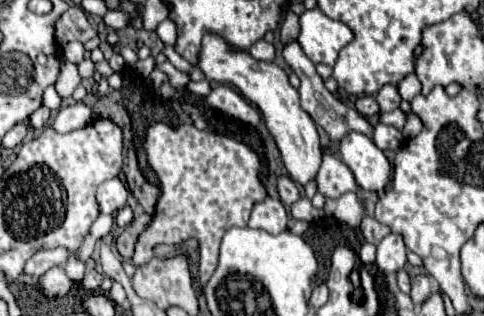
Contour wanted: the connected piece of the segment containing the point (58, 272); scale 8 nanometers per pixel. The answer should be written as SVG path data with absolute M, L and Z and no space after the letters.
M51 268L39 280L39 288L43 290L43 294L55 296L55 298L65 296L71 290L71 286L73 286L73 280L65 274L63 268Z

